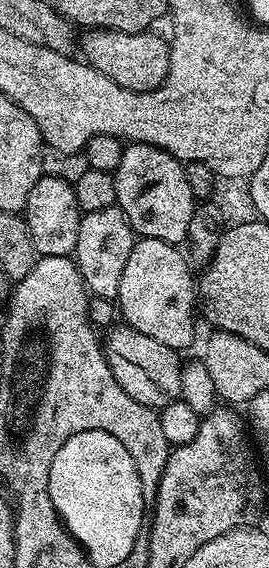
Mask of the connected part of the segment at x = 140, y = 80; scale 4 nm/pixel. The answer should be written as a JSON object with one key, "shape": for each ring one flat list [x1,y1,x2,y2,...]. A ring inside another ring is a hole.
{"shape":[[88,28,83,31,79,53,88,65,98,68,102,76,110,76,114,84,127,90,156,90,166,80,170,68,169,43,164,42,153,32,118,32,117,30,97,30]]}

